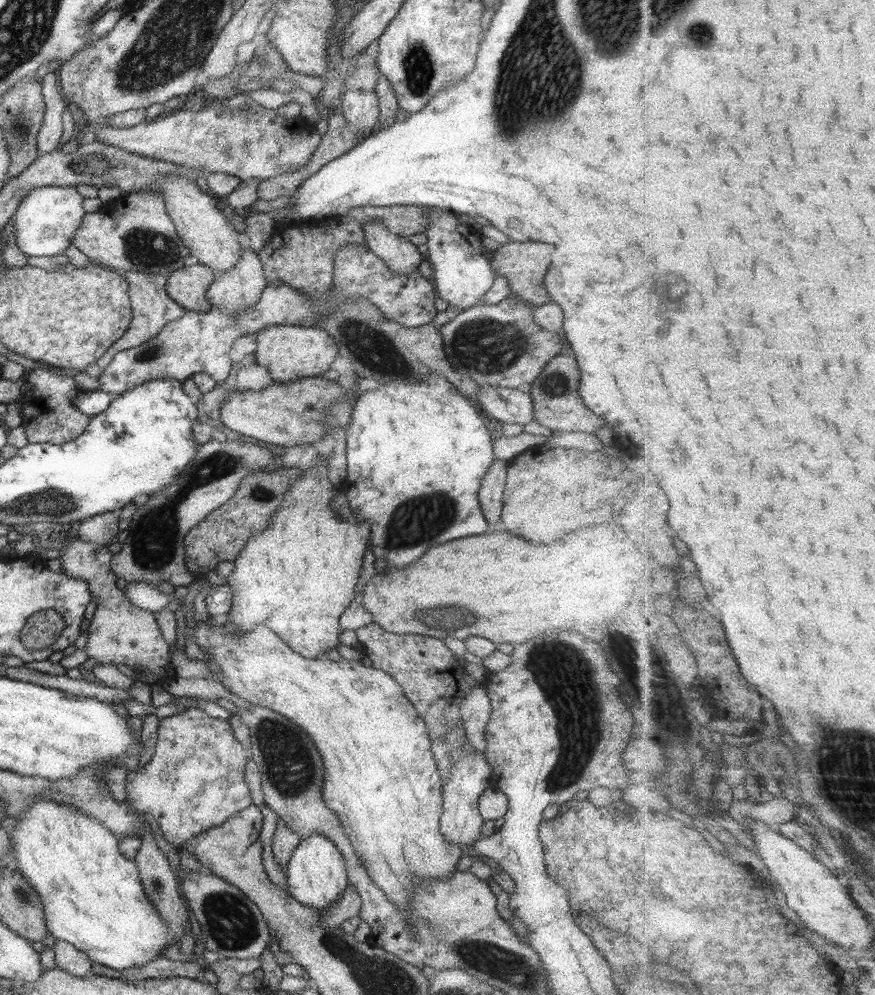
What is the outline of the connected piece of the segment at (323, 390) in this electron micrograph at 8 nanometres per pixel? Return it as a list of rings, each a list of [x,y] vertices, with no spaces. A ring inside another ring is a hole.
[[[322,377],[298,378],[285,383],[267,385],[255,391],[235,391],[228,396],[220,408],[220,421],[225,427],[243,436],[251,436],[259,442],[282,447],[297,444],[317,444],[326,434],[322,421],[324,410],[344,395],[344,387],[336,381]]]

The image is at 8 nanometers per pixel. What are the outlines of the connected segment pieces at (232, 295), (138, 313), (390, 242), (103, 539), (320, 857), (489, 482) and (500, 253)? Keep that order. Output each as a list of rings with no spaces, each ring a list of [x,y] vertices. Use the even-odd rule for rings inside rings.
[[[250,248],[242,250],[240,260],[236,261],[235,266],[231,270],[214,272],[214,279],[206,292],[206,301],[210,306],[216,306],[227,314],[235,314],[235,317],[240,312],[250,312],[252,310],[267,283],[258,255]]]
[[[121,272],[128,282],[128,297],[130,300],[131,320],[123,336],[116,340],[97,360],[97,366],[102,370],[111,362],[113,355],[123,349],[133,348],[151,340],[159,334],[159,331],[172,320],[183,316],[185,311],[174,300],[166,295],[166,276],[159,274],[143,274],[142,272]]]
[[[372,222],[371,224],[364,223],[362,225],[362,230],[365,246],[376,257],[379,257],[390,271],[404,275],[411,271],[417,271],[418,264],[423,260],[423,258],[417,251],[416,246],[405,237],[383,230],[383,226],[379,226],[379,224],[375,224],[375,222]]]
[[[117,511],[90,516],[80,521],[78,538],[82,541],[102,546],[113,544],[123,535],[119,530],[117,519]]]
[[[320,834],[300,840],[286,864],[286,892],[299,904],[326,910],[340,897],[348,887],[346,866],[339,850]]]
[[[493,460],[481,481],[477,500],[484,519],[488,522],[489,530],[499,522],[502,511],[502,492],[506,481],[505,460]]]
[[[509,240],[491,253],[489,265],[494,273],[508,280],[512,296],[525,300],[531,307],[551,300],[543,284],[544,274],[549,268],[549,246]]]

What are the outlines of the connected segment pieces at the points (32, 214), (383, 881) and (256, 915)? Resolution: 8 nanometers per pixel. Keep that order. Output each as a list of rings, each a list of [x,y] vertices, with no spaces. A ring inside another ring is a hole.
[[[40,186],[32,188],[24,196],[12,214],[13,229],[17,248],[24,256],[63,255],[72,244],[75,231],[81,225],[85,214],[81,207],[84,198],[73,186]]]
[[[208,618],[201,623],[194,623],[193,636],[195,643],[203,653],[208,654],[209,662],[221,668],[223,681],[221,684],[238,698],[241,698],[251,705],[267,708],[273,712],[277,712],[280,716],[287,718],[292,723],[300,726],[312,738],[313,744],[317,752],[321,755],[323,763],[323,784],[322,799],[327,808],[331,809],[337,815],[343,832],[347,835],[347,839],[351,842],[351,847],[355,850],[359,862],[363,865],[367,876],[371,882],[381,890],[386,899],[400,912],[404,912],[408,908],[408,890],[414,886],[412,878],[420,878],[420,880],[428,880],[428,878],[436,878],[441,880],[445,876],[450,876],[456,871],[456,864],[460,861],[462,848],[457,844],[447,842],[439,832],[439,817],[442,812],[442,792],[440,789],[440,778],[434,763],[432,752],[430,751],[430,740],[428,730],[422,718],[415,712],[414,707],[405,699],[402,688],[393,680],[386,672],[377,668],[365,667],[359,660],[343,660],[329,661],[323,657],[307,658],[297,656],[295,652],[287,648],[287,646],[265,627],[255,627],[249,633],[236,633],[234,629],[227,624],[220,623],[219,626],[208,627]]]
[[[179,869],[181,890],[187,898],[191,917],[198,924],[205,951],[215,952],[219,957],[257,959],[268,943],[268,928],[262,914],[238,888],[204,871],[187,873]]]

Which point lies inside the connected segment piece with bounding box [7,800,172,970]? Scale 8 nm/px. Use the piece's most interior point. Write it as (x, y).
(92, 898)

